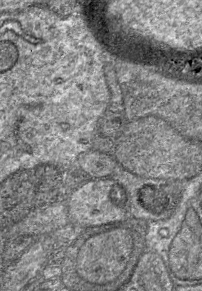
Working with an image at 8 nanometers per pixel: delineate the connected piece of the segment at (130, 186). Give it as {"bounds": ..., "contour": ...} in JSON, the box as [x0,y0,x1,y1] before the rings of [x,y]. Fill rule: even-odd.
{"bounds":[110,164,181,219],"contour":[[[119,164],[110,177],[124,188],[128,212],[133,218],[168,219],[181,198],[181,181],[138,176]]]}

